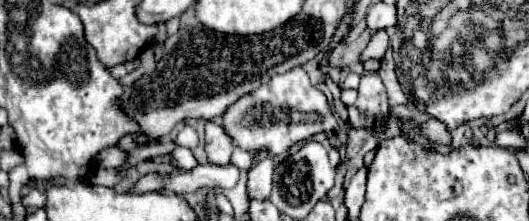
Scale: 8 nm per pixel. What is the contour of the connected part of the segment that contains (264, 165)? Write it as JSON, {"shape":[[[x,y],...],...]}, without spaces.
{"shape":[[[266,157],[256,161],[256,165],[246,173],[246,195],[248,199],[268,199],[272,191],[272,171],[274,159]]]}

